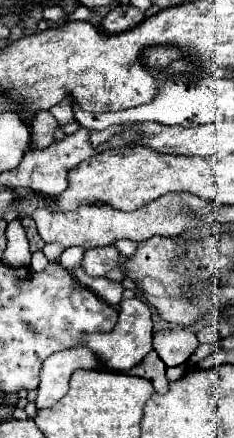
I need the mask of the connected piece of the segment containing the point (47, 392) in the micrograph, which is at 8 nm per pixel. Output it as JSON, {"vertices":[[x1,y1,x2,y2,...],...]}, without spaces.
{"vertices":[[71,347,71,349,53,353,43,363,39,395,35,405,39,409,45,409,57,403,67,393,69,379,77,369,101,371,101,361,97,359,97,355,93,355,91,349,85,349,85,347]]}

